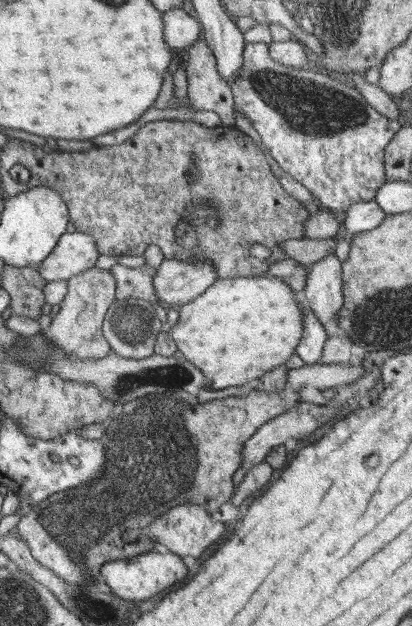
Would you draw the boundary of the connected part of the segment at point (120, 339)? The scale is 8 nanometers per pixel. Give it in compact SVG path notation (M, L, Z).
M129 297L114 303L104 321L104 335L112 352L125 359L146 359L154 355L157 336L162 332L163 322L155 314L155 305L142 298Z

